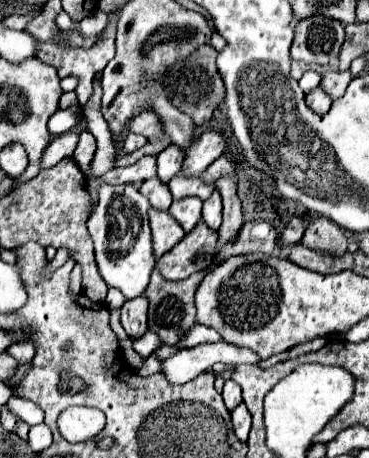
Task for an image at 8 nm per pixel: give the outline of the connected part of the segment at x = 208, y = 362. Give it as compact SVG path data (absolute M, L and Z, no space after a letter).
M224 341L218 343L202 343L190 349L182 349L176 355L168 357L162 363L162 373L168 377L170 383L182 385L208 371L214 363L224 365L257 364L260 357L250 349L236 347Z

